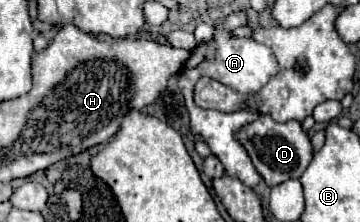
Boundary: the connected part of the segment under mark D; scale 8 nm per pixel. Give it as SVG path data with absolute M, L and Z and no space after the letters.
M262 114L250 126L246 126L246 128L242 128L238 132L238 140L248 150L256 170L260 172L260 176L264 178L264 182L270 188L278 186L278 184L282 184L286 180L300 178L304 174L304 170L308 168L310 160L314 158L314 148L312 148L310 136L302 130L300 122L296 122L296 120L278 124L278 122L274 122L270 118L270 114Z

